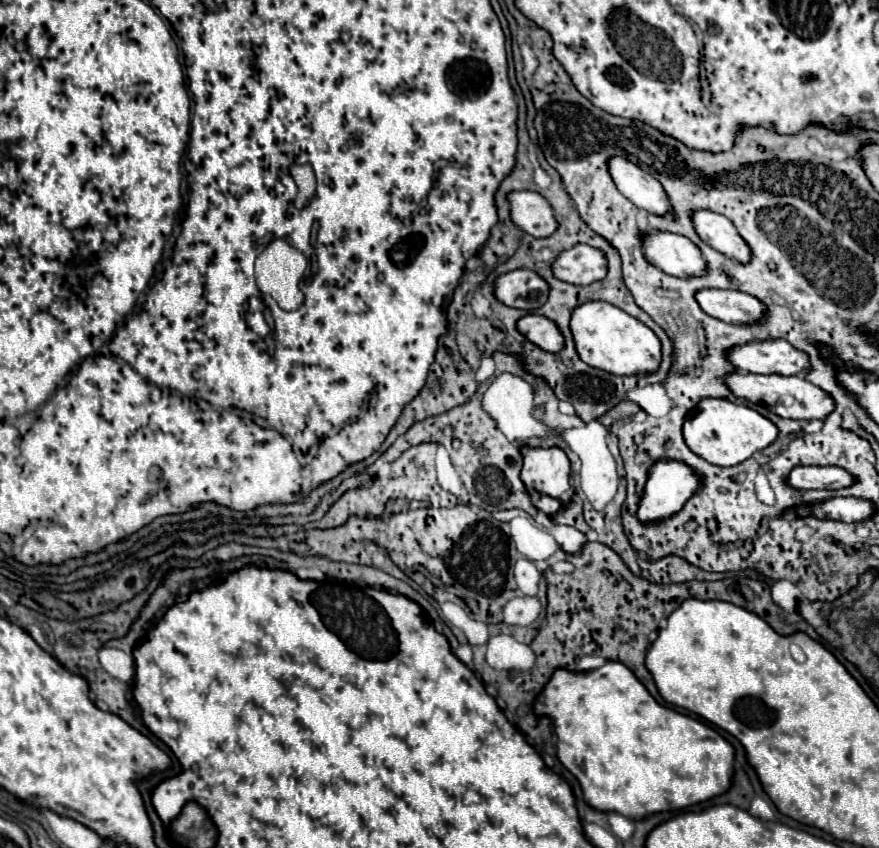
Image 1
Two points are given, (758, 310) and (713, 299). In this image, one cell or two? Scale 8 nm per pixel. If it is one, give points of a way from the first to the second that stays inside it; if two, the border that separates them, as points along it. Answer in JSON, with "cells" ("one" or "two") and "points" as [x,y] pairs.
{"cells":"one","points":[[726,293]]}

